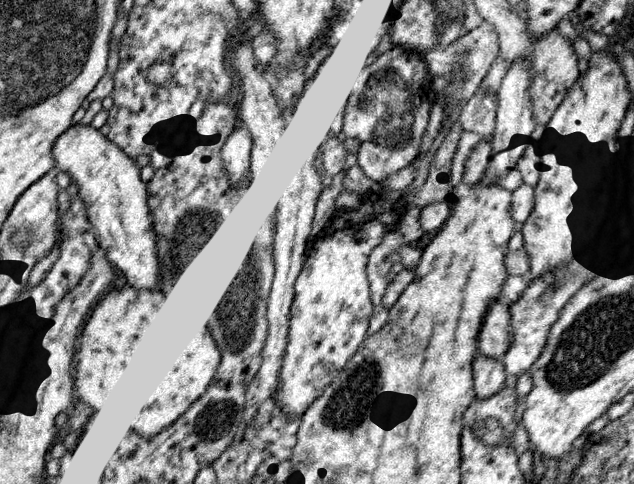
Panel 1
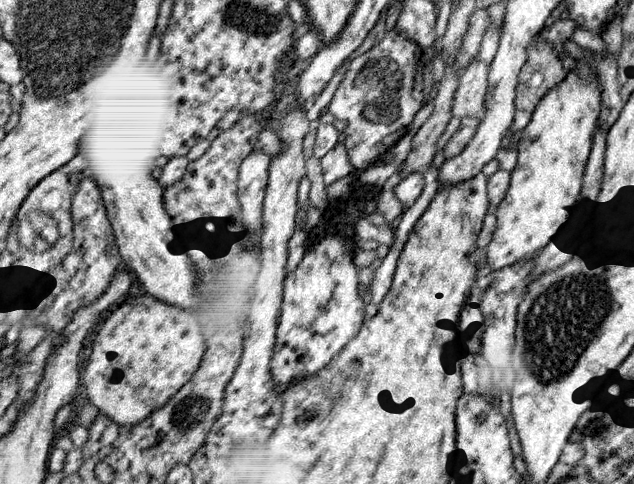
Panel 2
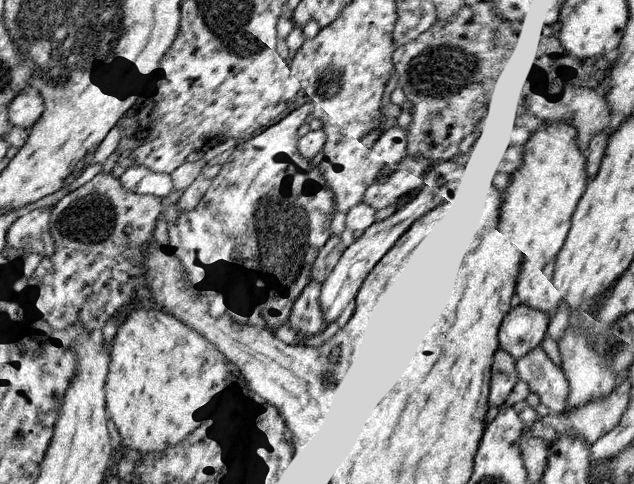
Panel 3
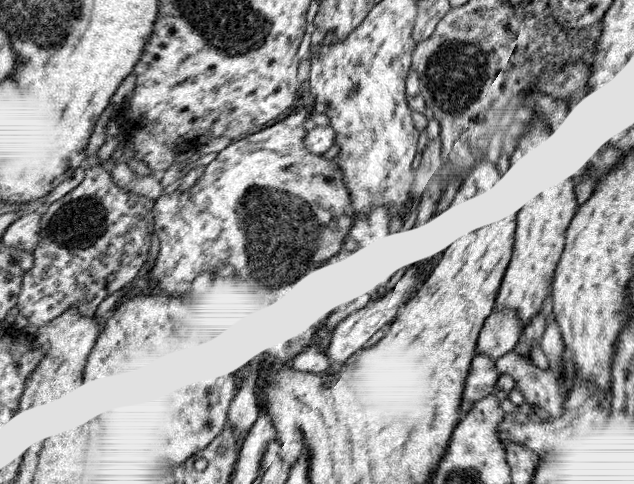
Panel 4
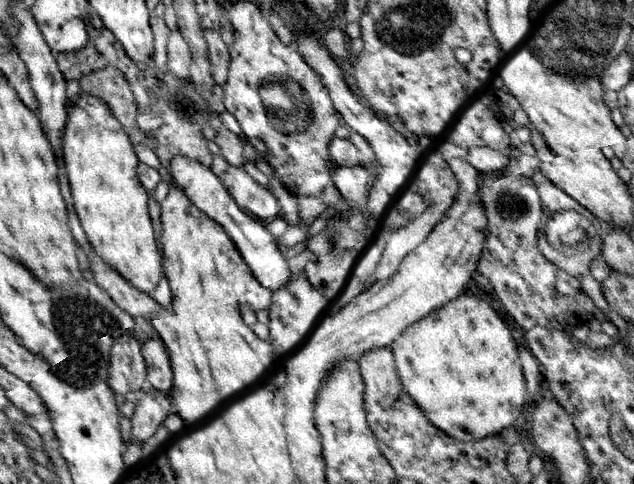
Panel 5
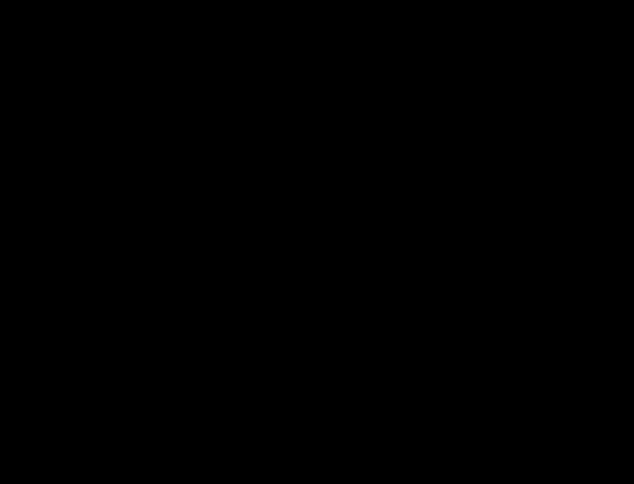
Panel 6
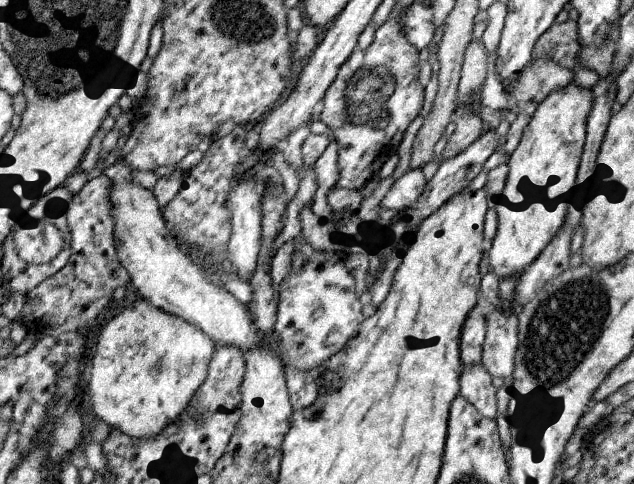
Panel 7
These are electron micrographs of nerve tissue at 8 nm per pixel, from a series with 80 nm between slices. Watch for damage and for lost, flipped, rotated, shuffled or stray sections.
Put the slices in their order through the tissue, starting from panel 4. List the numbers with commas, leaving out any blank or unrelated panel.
4, 3, 5, 7, 2, 1

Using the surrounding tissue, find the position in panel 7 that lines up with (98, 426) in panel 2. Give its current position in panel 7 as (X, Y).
(107, 436)

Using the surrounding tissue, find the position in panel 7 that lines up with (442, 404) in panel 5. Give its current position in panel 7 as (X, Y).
(170, 406)

